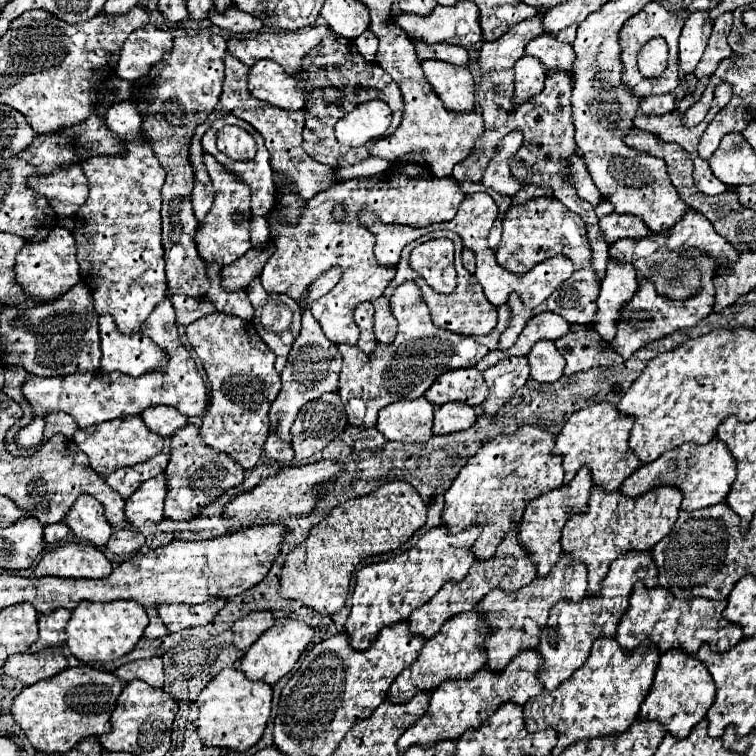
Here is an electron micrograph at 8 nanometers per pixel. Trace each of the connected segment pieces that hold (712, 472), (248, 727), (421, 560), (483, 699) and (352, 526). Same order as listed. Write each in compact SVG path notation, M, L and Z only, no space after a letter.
M712 439L706 445L696 443L684 443L672 451L666 451L656 461L642 465L636 473L632 473L620 487L620 493L634 499L642 493L662 487L662 485L674 485L682 491L682 509L684 511L696 511L702 507L710 507L716 503L722 503L726 495L730 493L730 487L736 479L736 465L732 461L732 455L726 451L728 447L720 439Z
M238 669L220 671L200 693L196 705L200 709L196 729L198 737L208 747L224 747L230 751L248 751L262 737L272 703L272 687L264 681L250 681Z
M444 525L422 535L414 549L382 563L372 563L356 573L356 587L352 595L352 609L344 631L356 651L366 651L382 627L406 621L414 609L428 603L444 583L462 581L474 563L472 547L480 535L480 527L468 527L458 535L448 533Z
M528 651L520 653L516 661L508 663L508 669L500 677L494 673L488 673L488 669L480 669L472 679L468 681L446 681L440 685L432 697L430 697L430 707L424 713L412 729L406 729L406 733L398 741L398 751L404 753L412 745L422 745L422 747L432 747L440 741L456 741L460 739L466 731L478 729L500 705L504 703L516 703L524 705L530 697L536 697L544 687L536 679L536 671L540 669L540 653L538 651Z
M390 481L368 497L356 497L338 505L322 525L312 527L308 539L288 553L280 595L284 599L300 601L322 615L340 611L346 605L350 579L356 567L374 555L396 551L426 523L426 505L418 491L404 481Z

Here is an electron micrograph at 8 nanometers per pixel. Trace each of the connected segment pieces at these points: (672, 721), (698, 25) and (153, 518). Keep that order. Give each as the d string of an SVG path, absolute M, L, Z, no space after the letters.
M670 649L660 655L660 663L656 669L656 677L648 697L644 699L638 719L640 721L660 721L676 739L684 739L690 735L692 727L706 717L706 711L714 703L714 681L704 665L696 657L684 655L680 649Z
M694 13L688 17L680 35L680 69L682 73L694 73L706 43L712 33L712 19L706 13Z
M164 473L148 479L126 501L126 513L128 513L130 529L144 531L144 527L158 525L164 519L166 493L168 493L168 485L166 485L166 475Z

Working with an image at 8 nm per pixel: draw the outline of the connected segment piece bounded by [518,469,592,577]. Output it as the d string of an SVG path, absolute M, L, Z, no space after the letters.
M580 469L580 473L572 479L570 485L564 485L560 489L554 489L546 493L544 497L536 497L528 503L528 509L524 513L522 525L518 529L518 541L520 545L526 547L526 551L532 555L532 563L536 565L538 577L546 577L552 567L556 565L558 557L562 555L560 547L560 537L562 537L562 527L574 513L586 513L588 509L588 497L592 489L592 477L588 477L588 469Z

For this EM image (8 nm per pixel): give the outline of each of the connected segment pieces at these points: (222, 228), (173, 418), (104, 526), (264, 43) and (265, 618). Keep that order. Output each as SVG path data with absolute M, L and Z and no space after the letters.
M204 151L202 157L204 157L204 165L206 165L206 171L210 175L210 181L212 181L216 193L214 193L212 209L206 213L204 221L198 225L196 247L198 247L198 255L204 261L226 267L232 261L240 259L240 255L244 255L252 247L250 241L240 241L240 225L250 225L250 219L252 219L250 191L248 191L248 185L242 185L240 181L236 181L236 177L232 177L232 173L224 173L222 165L216 165L216 159L210 153Z
M156 405L156 407L148 407L142 411L142 421L146 423L146 427L162 437L172 435L176 429L186 425L184 415L180 415L174 407L164 407L164 405Z
M80 497L64 515L64 523L72 533L94 547L104 547L112 535L112 527L104 521L104 507L94 497Z
M316 25L296 33L258 33L256 39L232 37L227 41L227 51L242 59L248 67L260 59L272 59L282 65L288 75L296 77L304 53L314 49L322 41L324 33L330 33L330 27Z
M254 611L254 613L246 615L244 619L236 621L232 627L234 647L240 651L246 651L272 625L274 625L274 615L270 611Z

